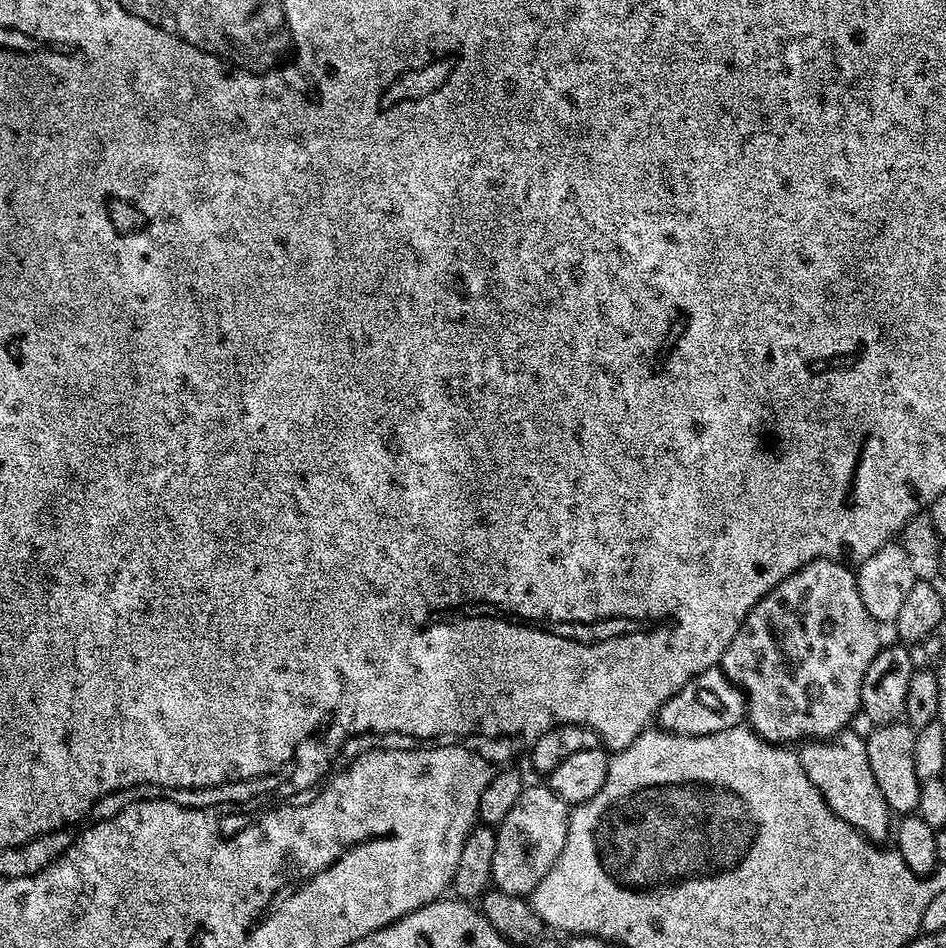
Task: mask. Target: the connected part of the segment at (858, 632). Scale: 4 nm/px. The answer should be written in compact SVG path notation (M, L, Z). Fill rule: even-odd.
M811 560L806 566L802 566L794 574L790 574L790 578L786 578L778 586L774 586L774 590L770 590L770 594L766 594L752 607L750 614L742 622L738 634L734 634L730 646L724 651L724 657L720 660L719 667L723 668L725 674L744 691L744 698L748 701L747 723L752 731L758 733L766 743L792 746L805 738L826 740L845 731L851 725L857 712L861 711L860 695L862 694L863 679L866 678L866 672L874 662L875 656L882 649L879 630L881 631L878 621L866 610L866 606L862 606L862 594L858 594L855 571L834 560Z

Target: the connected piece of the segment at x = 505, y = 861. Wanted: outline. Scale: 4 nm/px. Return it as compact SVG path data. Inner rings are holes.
M547 786L540 788L525 787L524 793L514 802L510 814L496 828L496 845L494 846L494 866L492 867L492 884L499 891L515 896L527 897L546 878L546 874L554 866L554 862L562 854L562 846L566 846L568 818L570 806L562 802Z

